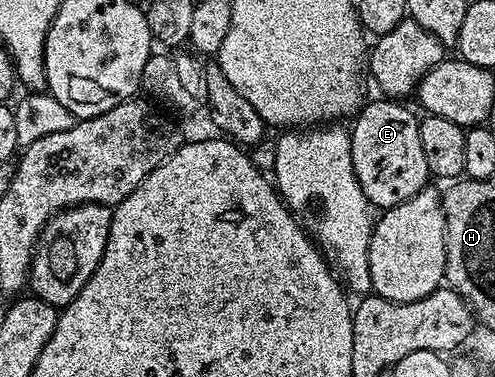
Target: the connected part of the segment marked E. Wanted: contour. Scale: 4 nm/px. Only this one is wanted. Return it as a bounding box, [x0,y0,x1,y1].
[349,97,432,209]

